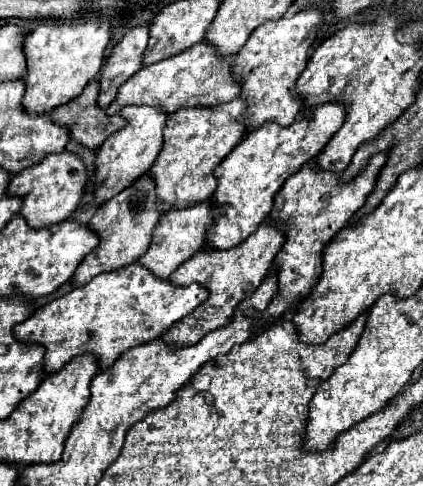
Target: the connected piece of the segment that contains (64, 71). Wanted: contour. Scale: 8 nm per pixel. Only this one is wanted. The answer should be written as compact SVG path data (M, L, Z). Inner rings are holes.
M87 17L83 21L43 23L25 37L27 93L23 107L29 113L51 111L57 105L77 97L89 79L95 79L105 63L105 49L111 41L111 23L103 17Z

